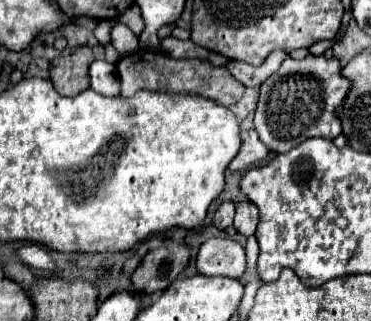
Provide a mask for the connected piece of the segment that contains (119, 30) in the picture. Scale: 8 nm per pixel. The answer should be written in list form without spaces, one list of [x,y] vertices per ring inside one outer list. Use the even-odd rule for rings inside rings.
[[[117,23],[111,31],[111,43],[113,47],[121,53],[121,55],[129,55],[129,53],[135,53],[137,49],[137,37],[133,35],[133,31],[123,25],[123,23]]]

